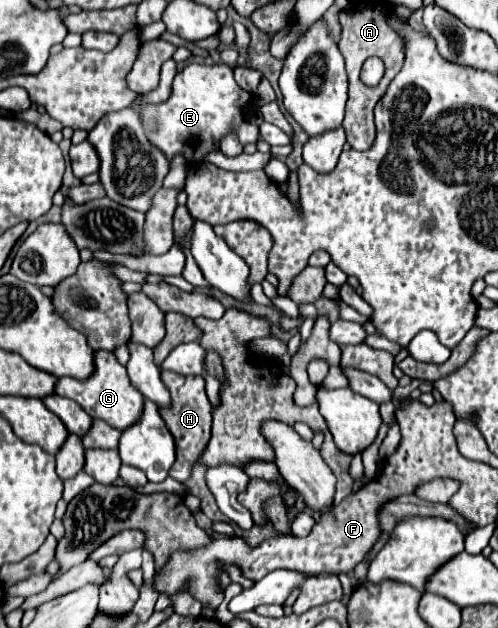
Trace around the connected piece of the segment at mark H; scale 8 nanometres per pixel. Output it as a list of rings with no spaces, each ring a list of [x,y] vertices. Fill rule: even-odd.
[[[161,372],[163,384],[171,392],[171,408],[161,408],[161,416],[169,428],[169,432],[175,438],[177,446],[177,460],[171,466],[169,476],[177,482],[185,482],[191,478],[191,470],[197,464],[199,456],[203,454],[203,448],[207,448],[207,440],[211,438],[211,402],[205,394],[205,380],[203,376],[181,376],[175,372]]]

